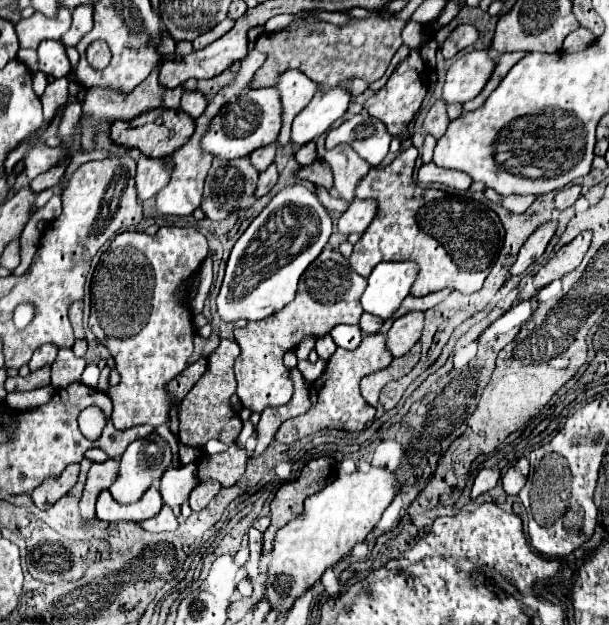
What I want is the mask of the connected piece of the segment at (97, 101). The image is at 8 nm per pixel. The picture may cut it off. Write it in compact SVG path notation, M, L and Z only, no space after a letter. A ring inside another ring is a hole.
M158 68L140 84L134 88L132 94L116 94L108 88L92 88L86 92L86 98L82 102L82 142L80 142L80 148L82 152L92 152L96 148L96 126L106 122L108 126L112 126L116 120L122 120L122 122L130 122L134 118L138 118L140 114L148 112L148 110L158 110L158 108L166 108L166 110L180 110L180 100L184 96L184 92L194 92L196 90L196 80L188 80L184 82L182 86L174 88L174 90L168 90L168 88L162 88L158 84Z

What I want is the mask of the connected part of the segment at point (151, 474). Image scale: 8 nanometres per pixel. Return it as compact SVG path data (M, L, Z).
M136 440L126 448L120 458L120 474L116 482L110 486L110 494L120 504L136 502L146 488L156 484L172 465L171 449L164 450L161 460L152 460L152 454L146 456L146 448L152 440Z

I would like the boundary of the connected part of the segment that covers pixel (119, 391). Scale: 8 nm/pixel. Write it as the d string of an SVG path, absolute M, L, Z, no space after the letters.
M162 226L154 236L122 232L100 256L92 278L88 326L108 348L120 374L120 384L106 390L114 404L112 422L118 430L138 424L156 428L170 422L174 400L166 384L188 368L196 336L192 310L186 300L176 300L176 290L196 274L206 256L204 234L176 226Z

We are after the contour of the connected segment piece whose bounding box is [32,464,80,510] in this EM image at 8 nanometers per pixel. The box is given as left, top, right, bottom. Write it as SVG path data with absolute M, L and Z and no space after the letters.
M70 464L70 466L60 474L60 478L46 480L46 482L44 482L40 488L36 488L34 494L32 494L34 504L36 504L40 510L46 510L46 508L50 508L54 502L58 502L64 494L68 494L68 492L74 488L74 484L76 484L76 480L78 480L78 470L80 470L78 464Z

